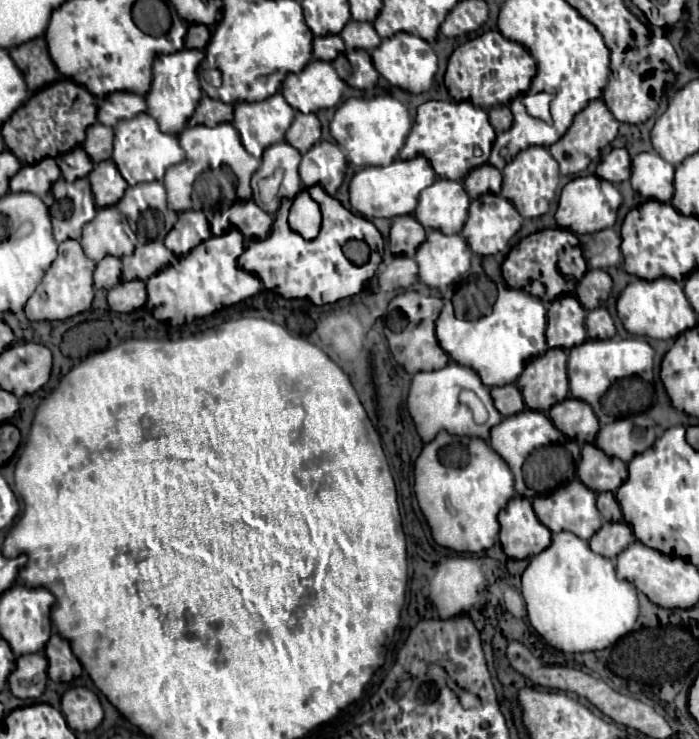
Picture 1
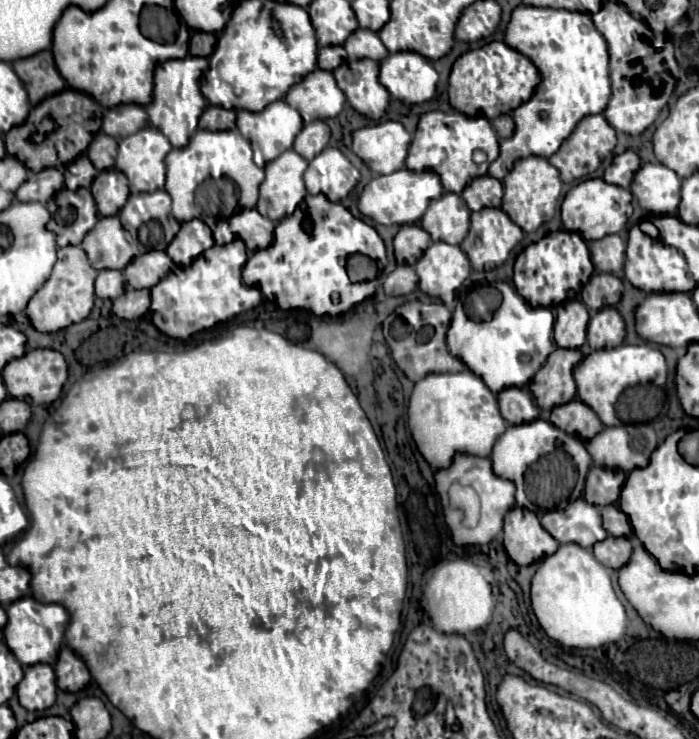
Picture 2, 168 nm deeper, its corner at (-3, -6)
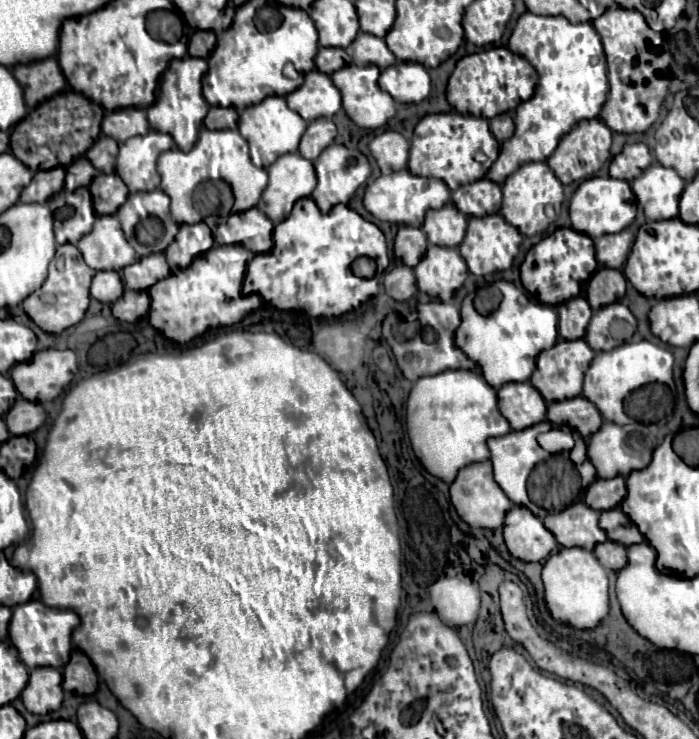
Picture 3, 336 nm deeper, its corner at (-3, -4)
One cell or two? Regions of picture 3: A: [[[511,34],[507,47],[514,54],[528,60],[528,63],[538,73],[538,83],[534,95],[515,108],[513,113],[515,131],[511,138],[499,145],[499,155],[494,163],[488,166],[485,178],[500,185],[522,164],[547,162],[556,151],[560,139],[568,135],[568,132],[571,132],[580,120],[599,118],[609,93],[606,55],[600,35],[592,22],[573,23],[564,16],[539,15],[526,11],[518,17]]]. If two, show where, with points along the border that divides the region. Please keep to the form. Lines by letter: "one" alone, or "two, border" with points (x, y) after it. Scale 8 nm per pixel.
A: one

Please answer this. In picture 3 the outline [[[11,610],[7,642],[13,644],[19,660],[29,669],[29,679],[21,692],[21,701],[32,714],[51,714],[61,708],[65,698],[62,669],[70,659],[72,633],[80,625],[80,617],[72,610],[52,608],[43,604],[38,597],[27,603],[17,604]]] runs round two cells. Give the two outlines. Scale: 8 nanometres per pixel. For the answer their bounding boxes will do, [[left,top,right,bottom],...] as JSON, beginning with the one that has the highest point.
[[7,597,80,669],[21,667,64,714]]

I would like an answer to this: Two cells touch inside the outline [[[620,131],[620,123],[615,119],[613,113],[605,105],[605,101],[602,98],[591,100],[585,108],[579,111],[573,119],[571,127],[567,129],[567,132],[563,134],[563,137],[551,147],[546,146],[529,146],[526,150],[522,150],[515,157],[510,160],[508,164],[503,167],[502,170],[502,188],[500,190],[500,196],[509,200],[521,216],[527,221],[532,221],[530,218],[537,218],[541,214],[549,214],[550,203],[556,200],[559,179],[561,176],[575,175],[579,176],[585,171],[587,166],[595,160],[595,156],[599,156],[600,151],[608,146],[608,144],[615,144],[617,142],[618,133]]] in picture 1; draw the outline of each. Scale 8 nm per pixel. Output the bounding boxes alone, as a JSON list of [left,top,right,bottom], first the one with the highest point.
[[548,98,620,176],[500,146,560,221]]

